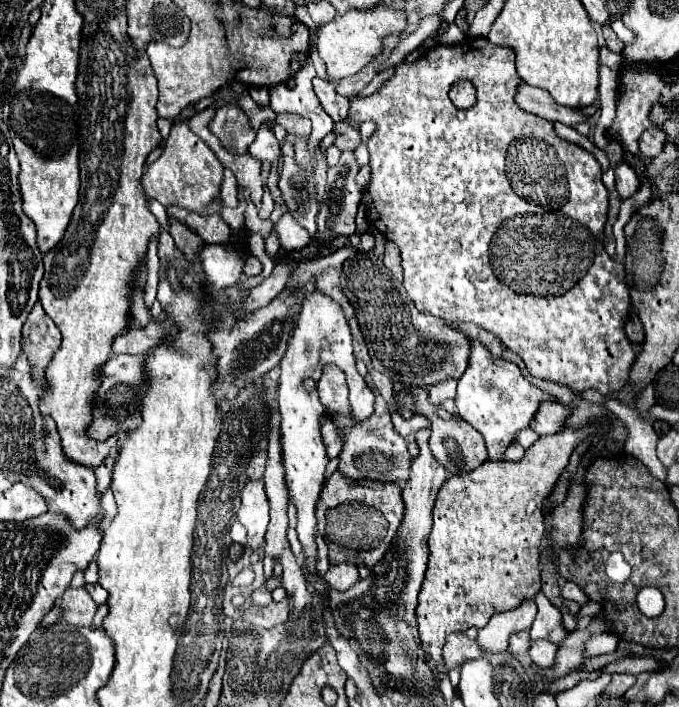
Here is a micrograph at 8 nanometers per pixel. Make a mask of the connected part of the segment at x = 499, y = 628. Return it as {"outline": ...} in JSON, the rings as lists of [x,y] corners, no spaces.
{"outline":[[[534,600],[522,602],[518,608],[494,614],[494,618],[478,632],[478,644],[488,650],[506,650],[508,636],[516,630],[526,630],[532,626],[536,616]]]}

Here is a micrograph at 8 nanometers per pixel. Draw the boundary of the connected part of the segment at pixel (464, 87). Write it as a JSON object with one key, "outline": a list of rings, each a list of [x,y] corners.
{"outline":[[[454,82],[450,88],[450,100],[454,102],[454,106],[458,106],[460,110],[468,110],[468,106],[474,106],[474,98],[476,98],[476,90],[472,82]]]}

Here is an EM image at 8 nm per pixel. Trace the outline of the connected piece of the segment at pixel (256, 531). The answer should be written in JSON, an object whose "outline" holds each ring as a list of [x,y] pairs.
{"outline":[[[250,480],[246,482],[242,494],[240,494],[240,510],[238,510],[238,522],[248,530],[248,540],[244,548],[256,550],[264,544],[264,534],[268,526],[268,500],[264,494],[264,482],[262,480]]]}

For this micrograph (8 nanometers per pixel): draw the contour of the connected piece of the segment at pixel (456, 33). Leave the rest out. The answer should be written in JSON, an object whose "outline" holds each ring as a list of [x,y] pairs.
{"outline":[[[450,26],[450,30],[448,32],[444,32],[444,36],[440,38],[440,42],[442,44],[458,44],[460,40],[464,40],[464,32],[458,28],[458,26]]]}

